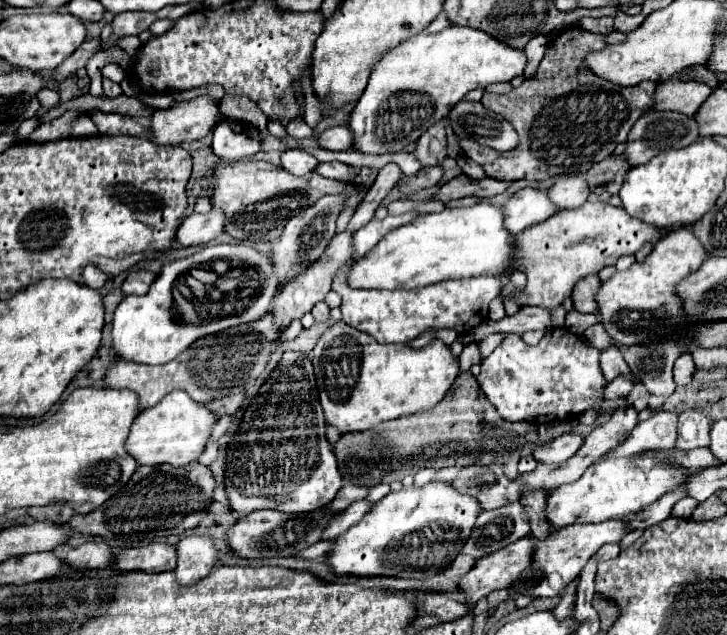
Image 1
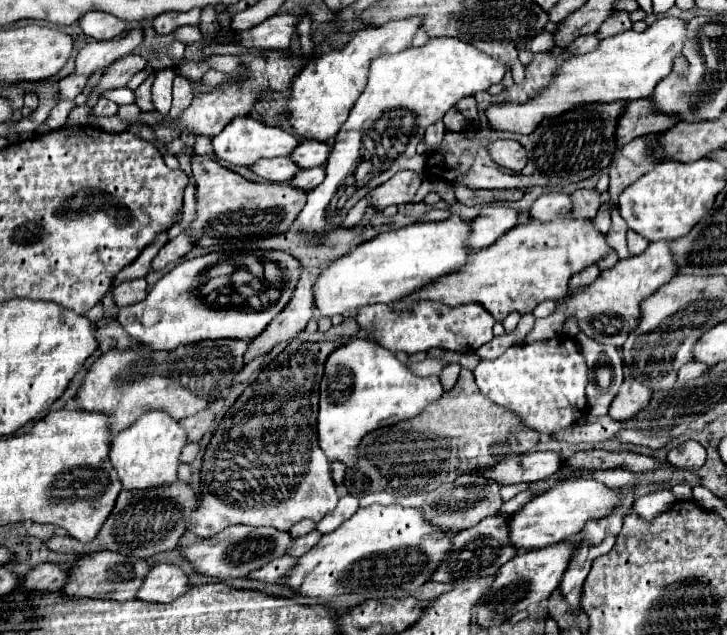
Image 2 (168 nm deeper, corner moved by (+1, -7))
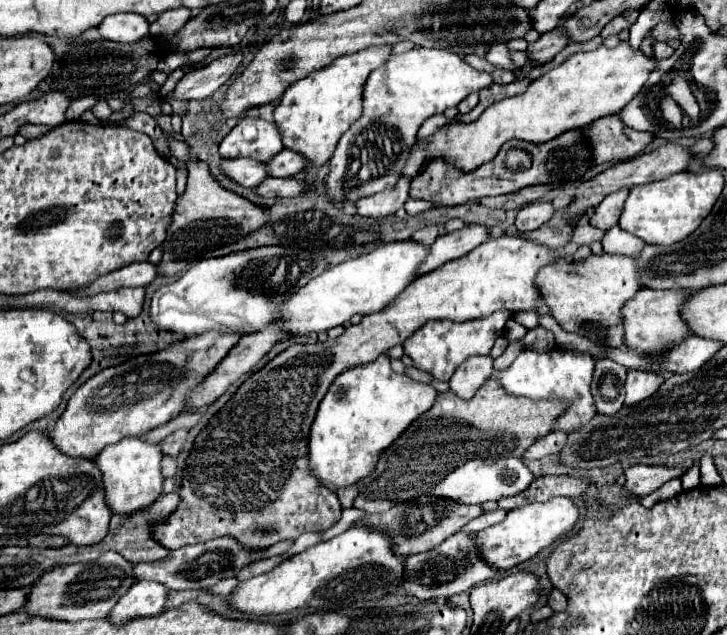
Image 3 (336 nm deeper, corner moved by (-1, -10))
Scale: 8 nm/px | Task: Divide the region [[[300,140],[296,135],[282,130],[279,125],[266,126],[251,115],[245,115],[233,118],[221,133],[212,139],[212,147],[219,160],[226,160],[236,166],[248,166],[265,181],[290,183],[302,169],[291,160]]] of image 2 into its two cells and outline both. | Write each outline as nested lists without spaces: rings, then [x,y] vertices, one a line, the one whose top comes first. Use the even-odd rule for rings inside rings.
[[[251,115],[233,118],[222,132],[212,139],[215,156],[236,166],[249,166],[263,159],[291,157],[301,138],[282,130],[280,126],[266,126]]]
[[[291,157],[263,159],[248,167],[265,181],[288,183],[302,169],[300,165],[293,163]]]

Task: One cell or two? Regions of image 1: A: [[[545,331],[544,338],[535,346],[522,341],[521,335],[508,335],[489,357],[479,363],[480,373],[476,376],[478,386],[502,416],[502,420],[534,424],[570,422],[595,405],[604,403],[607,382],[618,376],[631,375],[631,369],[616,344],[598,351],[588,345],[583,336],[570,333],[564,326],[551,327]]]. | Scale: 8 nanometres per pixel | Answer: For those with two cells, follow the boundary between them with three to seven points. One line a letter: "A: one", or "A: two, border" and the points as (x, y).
A: two, border (599, 351), (599, 368), (606, 382)

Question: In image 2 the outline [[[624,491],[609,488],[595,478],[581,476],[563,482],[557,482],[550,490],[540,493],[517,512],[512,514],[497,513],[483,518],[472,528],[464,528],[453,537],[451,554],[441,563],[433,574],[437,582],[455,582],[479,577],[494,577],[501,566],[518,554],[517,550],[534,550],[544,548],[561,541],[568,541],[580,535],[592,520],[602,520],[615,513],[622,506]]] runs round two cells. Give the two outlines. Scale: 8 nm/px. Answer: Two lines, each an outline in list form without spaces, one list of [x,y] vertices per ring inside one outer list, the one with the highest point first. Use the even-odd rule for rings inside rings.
[[[581,476],[563,482],[557,482],[550,490],[540,493],[517,512],[512,513],[510,536],[517,549],[534,550],[544,548],[561,541],[568,541],[580,535],[592,520],[602,520],[615,513],[622,506],[624,491],[609,488],[595,478]]]
[[[497,513],[495,516],[483,518],[479,524],[472,528],[464,528],[456,532],[453,537],[451,554],[444,563],[441,563],[433,574],[432,580],[437,582],[455,582],[453,578],[461,578],[457,581],[474,579],[479,577],[494,577],[501,566],[518,554],[516,545],[513,545],[510,536],[512,514]]]

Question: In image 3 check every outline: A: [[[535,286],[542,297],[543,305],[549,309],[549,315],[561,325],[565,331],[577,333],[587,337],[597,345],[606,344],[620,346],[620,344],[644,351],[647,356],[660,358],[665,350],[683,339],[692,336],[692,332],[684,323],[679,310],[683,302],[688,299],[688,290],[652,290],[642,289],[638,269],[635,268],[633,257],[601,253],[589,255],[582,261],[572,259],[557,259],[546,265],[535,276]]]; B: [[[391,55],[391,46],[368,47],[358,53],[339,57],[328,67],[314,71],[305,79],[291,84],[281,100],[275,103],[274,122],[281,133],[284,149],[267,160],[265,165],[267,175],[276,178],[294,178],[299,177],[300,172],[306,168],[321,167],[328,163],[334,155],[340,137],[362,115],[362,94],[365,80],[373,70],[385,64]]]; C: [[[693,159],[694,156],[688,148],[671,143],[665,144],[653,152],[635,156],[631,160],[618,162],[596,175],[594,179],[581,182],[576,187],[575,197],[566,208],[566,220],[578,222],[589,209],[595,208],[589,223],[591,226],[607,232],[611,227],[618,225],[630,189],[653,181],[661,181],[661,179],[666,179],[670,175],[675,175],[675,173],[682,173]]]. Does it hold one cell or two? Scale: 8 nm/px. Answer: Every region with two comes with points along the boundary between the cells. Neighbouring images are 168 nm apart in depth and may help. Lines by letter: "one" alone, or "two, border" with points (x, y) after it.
A: two, border (642, 289), (621, 307), (620, 316), (623, 328), (622, 340), (624, 343)
B: two, border (284, 148), (298, 152), (306, 161), (307, 167)
C: two, border (629, 190), (625, 187), (611, 192), (593, 207)

